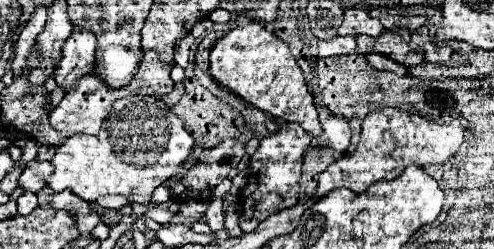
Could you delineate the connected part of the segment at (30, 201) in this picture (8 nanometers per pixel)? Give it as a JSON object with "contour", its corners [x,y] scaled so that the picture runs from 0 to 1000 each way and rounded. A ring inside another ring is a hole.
{"contour":[[[47,775],[34,799],[34,831],[38,831],[38,863],[59,863],[59,847],[67,847],[75,831],[75,783],[71,775]]]}

